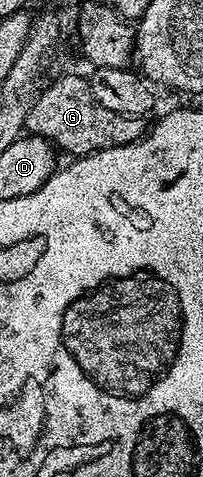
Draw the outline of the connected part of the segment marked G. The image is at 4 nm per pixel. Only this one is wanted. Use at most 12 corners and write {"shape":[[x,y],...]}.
{"shape":[[62,76],[38,93],[25,131],[71,157],[128,146],[141,116],[92,98]]}

